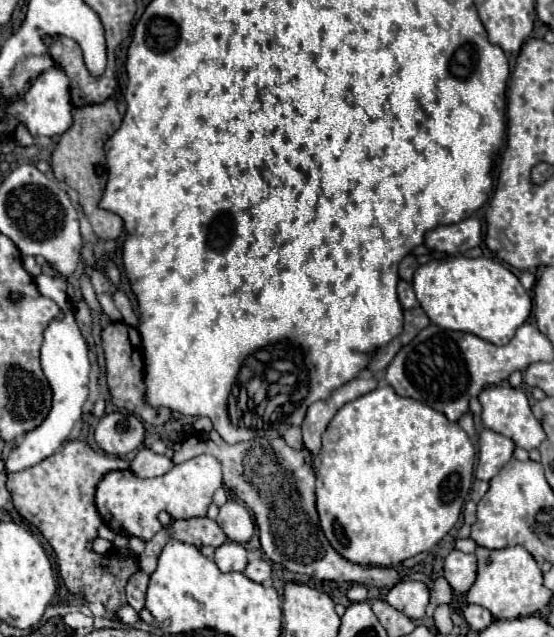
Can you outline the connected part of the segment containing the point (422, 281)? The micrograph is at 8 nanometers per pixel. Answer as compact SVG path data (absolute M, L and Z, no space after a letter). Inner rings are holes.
M449 257L429 261L415 271L413 287L427 317L449 331L473 333L489 343L507 345L532 311L532 300L519 279L499 261L487 257Z

